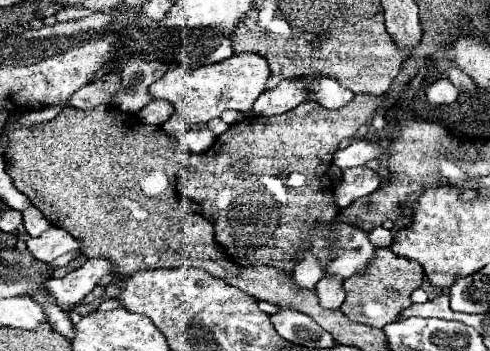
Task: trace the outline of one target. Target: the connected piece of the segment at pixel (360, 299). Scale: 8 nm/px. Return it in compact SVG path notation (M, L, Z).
M377 248L373 260L361 274L353 274L343 282L347 298L341 304L341 312L353 322L383 328L389 322L399 320L401 312L411 306L411 292L417 290L423 282L423 268L415 260L401 258L391 252L391 248Z

